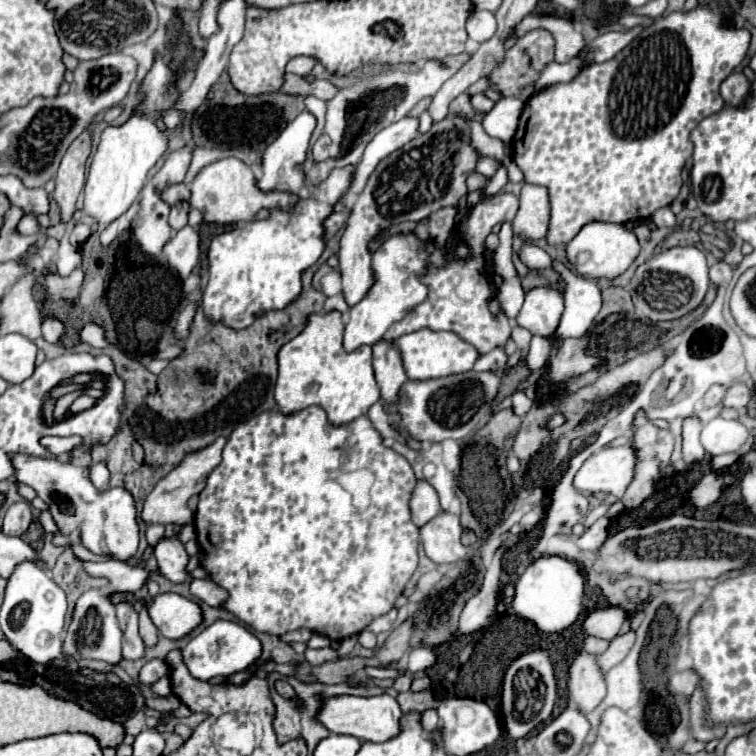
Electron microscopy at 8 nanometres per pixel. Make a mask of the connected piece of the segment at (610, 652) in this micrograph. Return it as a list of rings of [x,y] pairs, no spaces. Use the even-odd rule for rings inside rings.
[[[626,632],[624,636],[618,636],[612,640],[610,648],[598,656],[598,666],[602,672],[608,672],[612,666],[616,666],[618,662],[624,660],[624,656],[628,654],[628,650],[632,648],[634,644],[634,632]]]

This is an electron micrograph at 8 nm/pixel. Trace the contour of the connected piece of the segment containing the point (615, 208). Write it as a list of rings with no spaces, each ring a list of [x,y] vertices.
[[[696,6],[690,12],[672,12],[668,16],[656,18],[654,24],[646,26],[640,36],[636,36],[622,52],[618,52],[612,60],[602,62],[602,64],[590,64],[584,66],[580,70],[580,74],[566,84],[554,84],[548,86],[544,90],[540,90],[538,94],[534,94],[526,106],[524,112],[520,116],[518,122],[518,130],[514,134],[512,140],[512,154],[514,154],[514,162],[520,166],[520,170],[524,172],[524,182],[530,184],[538,184],[548,188],[548,196],[550,196],[550,206],[552,206],[552,218],[550,218],[550,228],[548,228],[548,244],[568,244],[580,230],[582,226],[590,224],[590,222],[642,222],[644,218],[650,218],[658,208],[670,206],[672,200],[680,194],[682,188],[682,170],[688,162],[688,158],[692,156],[692,144],[690,144],[690,132],[692,128],[696,128],[706,116],[720,112],[726,104],[720,96],[720,84],[722,80],[736,68],[740,66],[740,62],[746,56],[750,44],[750,32],[746,28],[736,28],[734,20],[730,20],[726,14],[722,12],[712,12],[708,6]]]

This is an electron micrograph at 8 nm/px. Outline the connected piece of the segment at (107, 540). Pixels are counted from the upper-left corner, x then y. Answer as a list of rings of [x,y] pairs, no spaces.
[[[14,456],[14,478],[22,484],[28,484],[36,494],[48,504],[48,510],[60,530],[60,534],[70,536],[72,532],[80,534],[82,546],[98,556],[110,556],[114,560],[130,560],[138,552],[140,528],[134,496],[126,488],[108,488],[98,490],[88,478],[88,470],[72,462],[62,462],[58,458],[38,460],[32,456]]]

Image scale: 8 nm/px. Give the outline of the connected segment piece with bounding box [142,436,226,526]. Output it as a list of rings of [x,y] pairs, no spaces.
[[[222,436],[214,444],[210,444],[210,448],[204,448],[202,452],[194,452],[194,456],[186,456],[186,460],[182,460],[182,464],[178,468],[174,468],[174,472],[170,472],[166,478],[162,478],[154,486],[154,490],[148,494],[148,498],[144,502],[144,510],[142,510],[142,520],[148,524],[178,524],[178,526],[192,524],[194,514],[188,508],[188,498],[194,494],[200,494],[204,490],[208,474],[222,460],[224,446],[226,446],[226,438]]]

